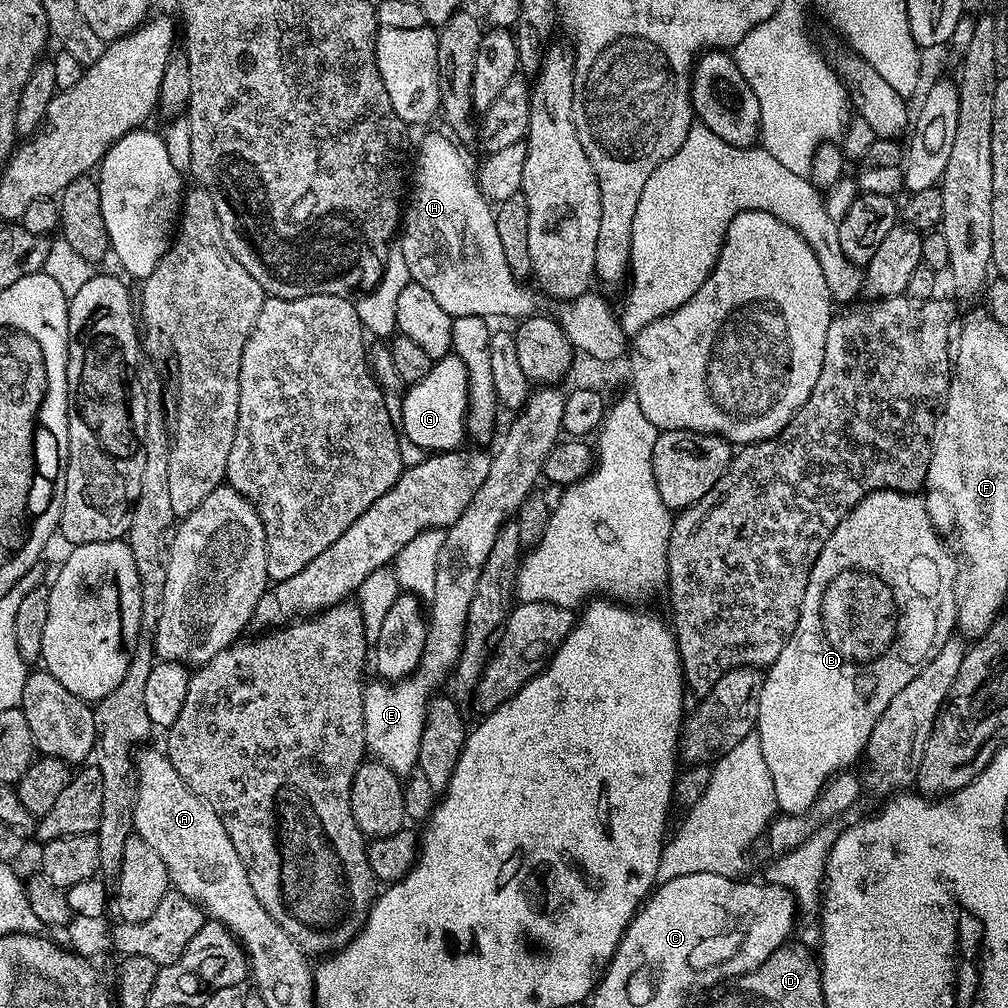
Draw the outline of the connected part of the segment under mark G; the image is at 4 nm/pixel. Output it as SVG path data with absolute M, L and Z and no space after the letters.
M449 354L435 361L429 373L413 383L403 396L398 424L404 438L414 442L414 445L428 454L455 452L465 443L468 423L468 371L456 355Z

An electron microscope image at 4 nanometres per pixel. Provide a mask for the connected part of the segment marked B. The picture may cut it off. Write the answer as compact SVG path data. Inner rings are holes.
M887 490L883 492L871 492L865 500L858 502L858 506L854 506L849 512L848 517L840 523L834 530L834 534L830 534L830 538L826 542L826 546L822 546L822 550L818 554L818 558L814 562L814 566L810 570L810 578L806 582L806 598L802 598L802 610L800 611L800 617L798 618L798 626L794 630L794 634L790 634L790 638L786 642L786 646L782 646L782 654L778 654L778 658L772 665L764 672L764 685L762 686L762 694L758 698L758 718L756 719L755 735L760 740L762 746L762 758L766 758L766 766L770 766L770 778L774 778L774 798L776 799L777 809L783 815L786 816L802 816L805 812L810 811L814 806L816 799L820 797L821 792L828 784L829 780L833 776L837 776L838 773L853 767L852 763L859 761L864 755L864 748L868 744L870 734L874 730L874 726L878 722L878 718L882 718L882 710L886 710L886 706L893 701L896 694L901 693L903 689L911 681L914 676L922 670L925 663L928 660L932 660L946 641L954 636L957 631L956 626L956 602L958 599L958 560L955 555L943 544L941 533L936 531L935 526L930 522L930 514L926 510L924 505L924 497L920 494L913 494L910 492L889 492Z

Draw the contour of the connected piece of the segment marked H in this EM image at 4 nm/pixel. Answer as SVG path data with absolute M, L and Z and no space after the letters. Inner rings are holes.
M447 135L428 136L416 152L416 173L411 173L410 193L402 216L398 246L415 283L426 286L438 306L453 318L474 314L485 318L516 316L527 318L537 311L535 287L527 288L521 277L513 276L498 239L498 226L493 205L480 190L473 169L468 169L464 156Z

